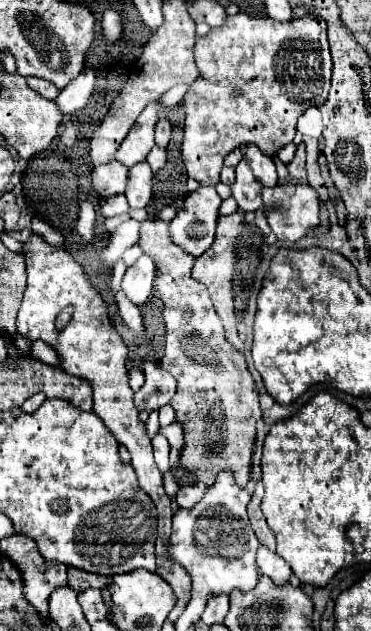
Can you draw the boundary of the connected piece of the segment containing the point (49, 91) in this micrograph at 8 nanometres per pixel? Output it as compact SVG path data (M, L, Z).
M26 78L28 80L28 84L30 84L30 88L34 88L40 96L46 96L48 100L54 100L56 96L58 96L58 88L54 88L54 84L50 84L50 82L46 82L46 80L38 80L38 78Z

